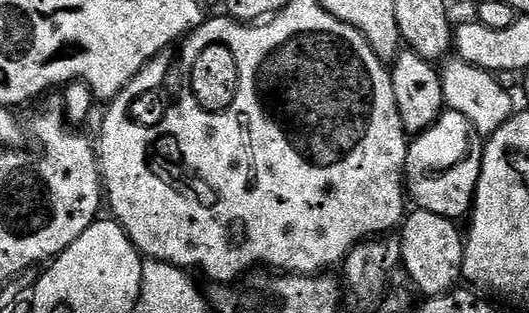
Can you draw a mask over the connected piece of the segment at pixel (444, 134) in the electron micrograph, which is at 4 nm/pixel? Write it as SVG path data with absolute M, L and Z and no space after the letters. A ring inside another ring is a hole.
M444 110L443 116L432 127L418 132L407 148L405 187L409 199L420 211L441 213L446 219L462 220L475 201L477 181L481 177L484 136L461 113Z

